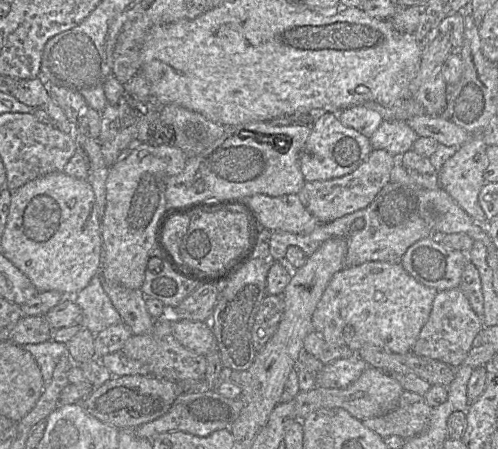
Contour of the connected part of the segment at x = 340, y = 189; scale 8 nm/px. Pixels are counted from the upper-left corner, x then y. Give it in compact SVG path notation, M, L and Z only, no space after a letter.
M372 149L368 158L353 172L326 181L306 182L297 194L319 223L329 223L345 215L366 208L379 191L390 182L390 174L396 163L395 156L384 149Z

